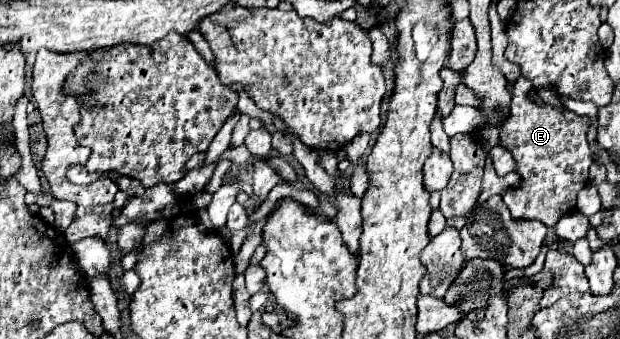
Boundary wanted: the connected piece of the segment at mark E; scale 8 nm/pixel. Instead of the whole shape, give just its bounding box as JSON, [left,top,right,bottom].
[500,76,592,226]

